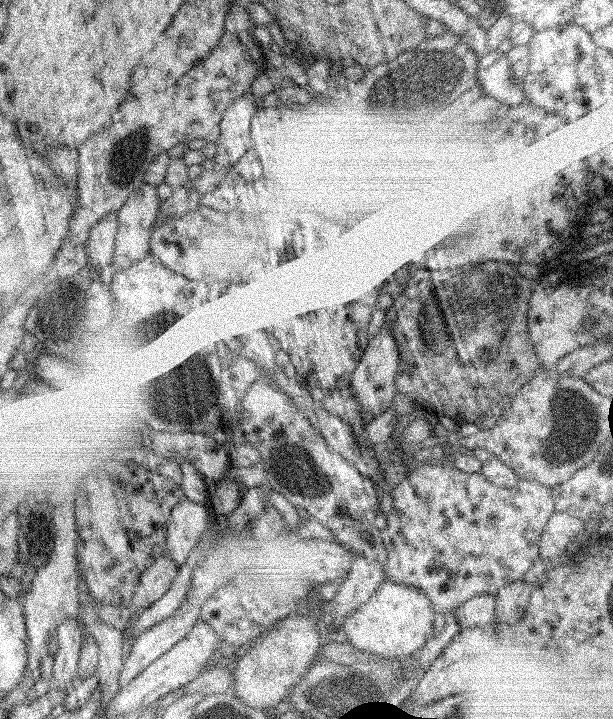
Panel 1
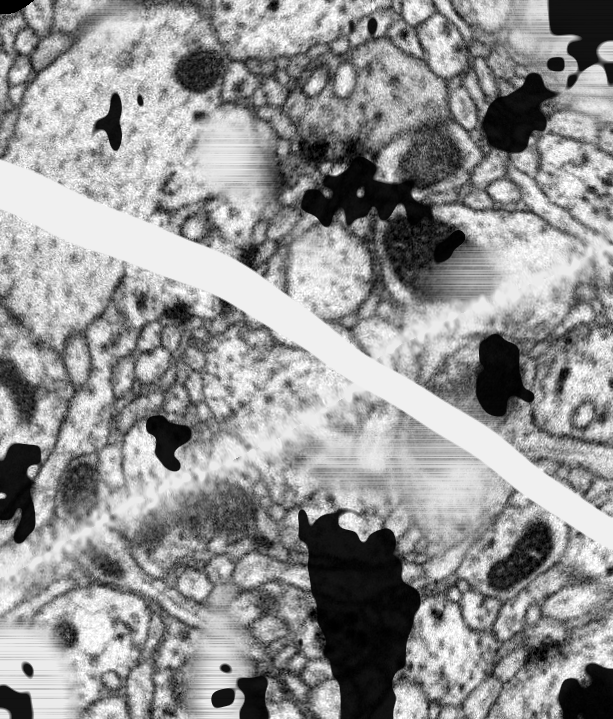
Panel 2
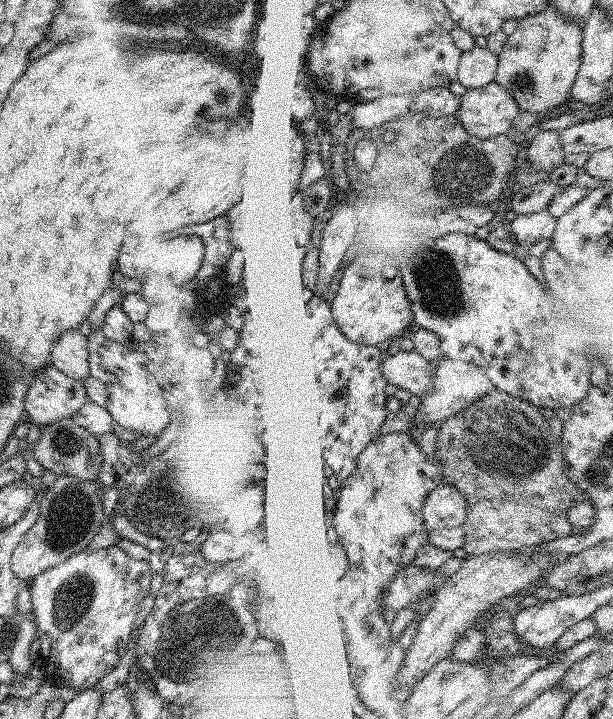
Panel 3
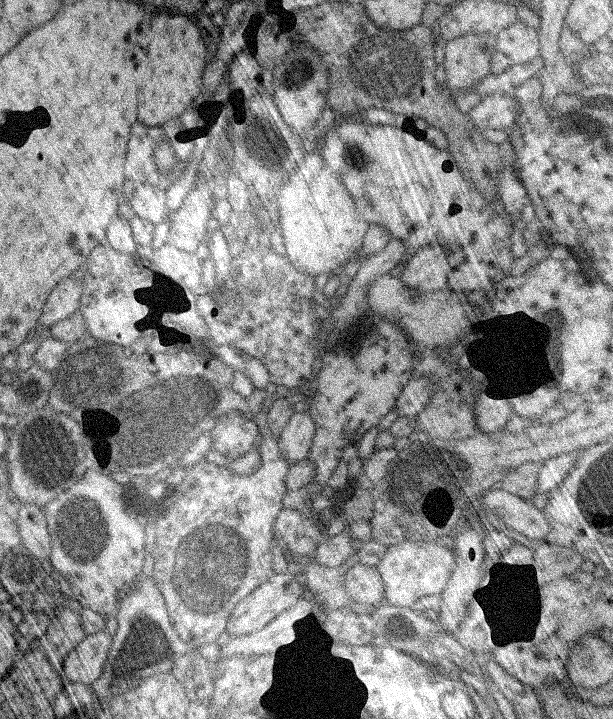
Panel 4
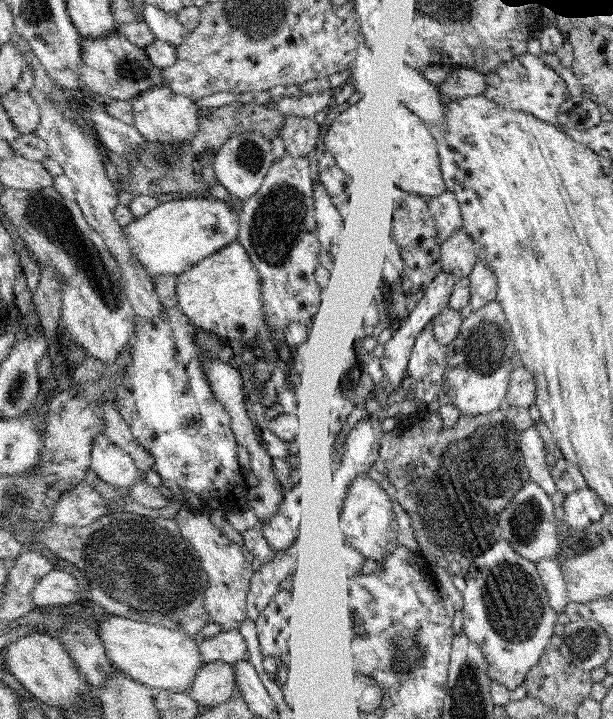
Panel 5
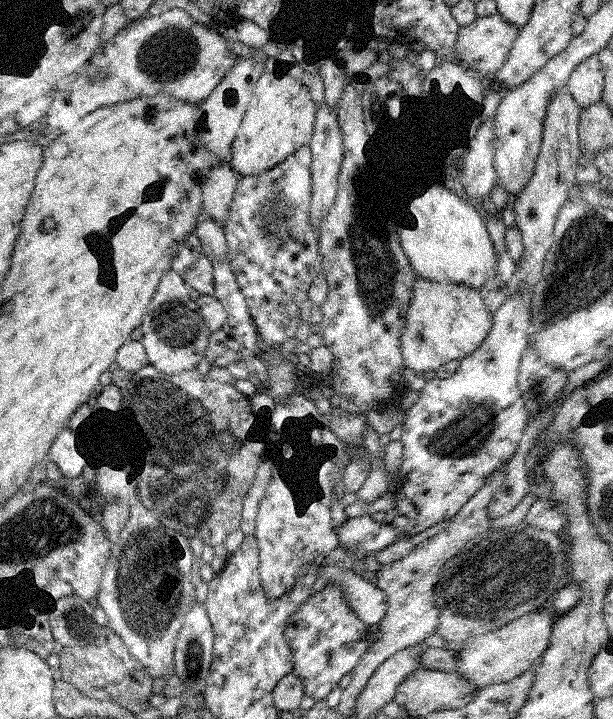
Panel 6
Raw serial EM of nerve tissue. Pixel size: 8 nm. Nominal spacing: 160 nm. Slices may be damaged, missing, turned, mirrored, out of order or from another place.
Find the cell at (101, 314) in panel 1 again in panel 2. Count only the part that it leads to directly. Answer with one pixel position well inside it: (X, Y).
(108, 463)

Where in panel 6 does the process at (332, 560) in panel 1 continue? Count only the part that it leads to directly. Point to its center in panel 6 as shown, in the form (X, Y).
(425, 691)

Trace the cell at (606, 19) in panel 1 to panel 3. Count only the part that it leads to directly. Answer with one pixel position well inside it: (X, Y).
(611, 164)

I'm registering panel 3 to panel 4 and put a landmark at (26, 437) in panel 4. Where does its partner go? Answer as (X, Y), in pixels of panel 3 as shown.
(53, 492)

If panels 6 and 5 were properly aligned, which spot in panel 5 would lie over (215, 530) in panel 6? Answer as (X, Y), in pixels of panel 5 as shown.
(442, 544)

